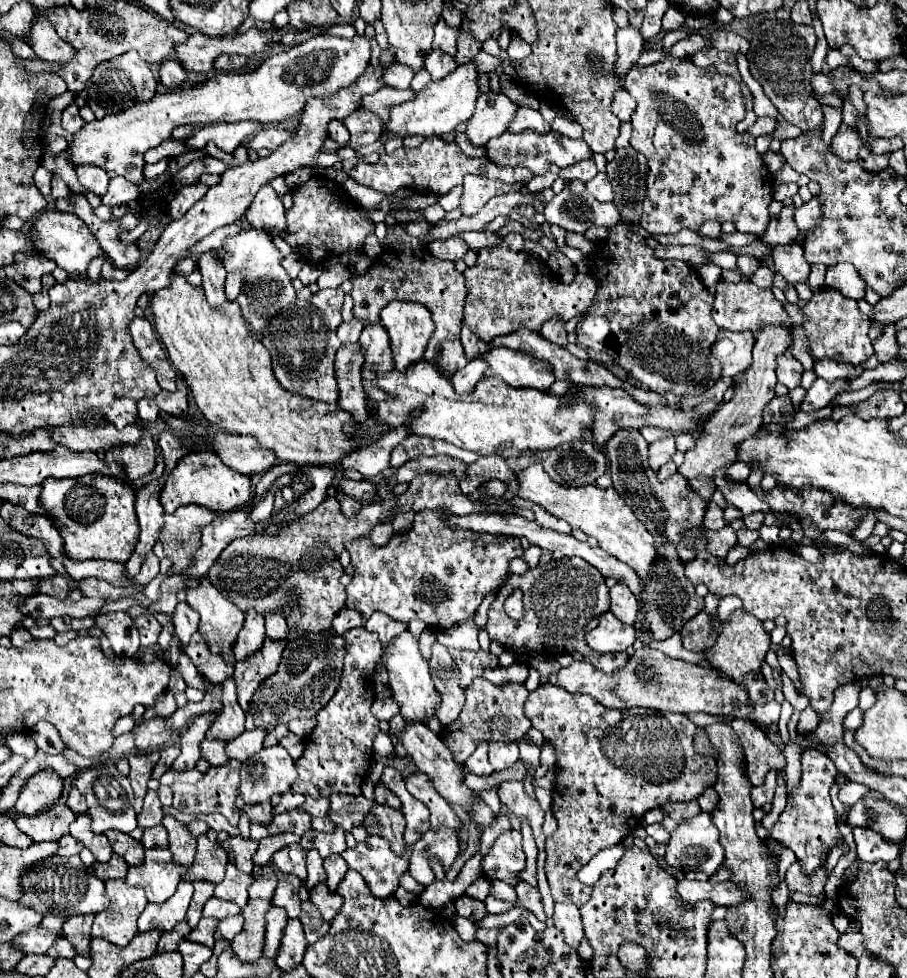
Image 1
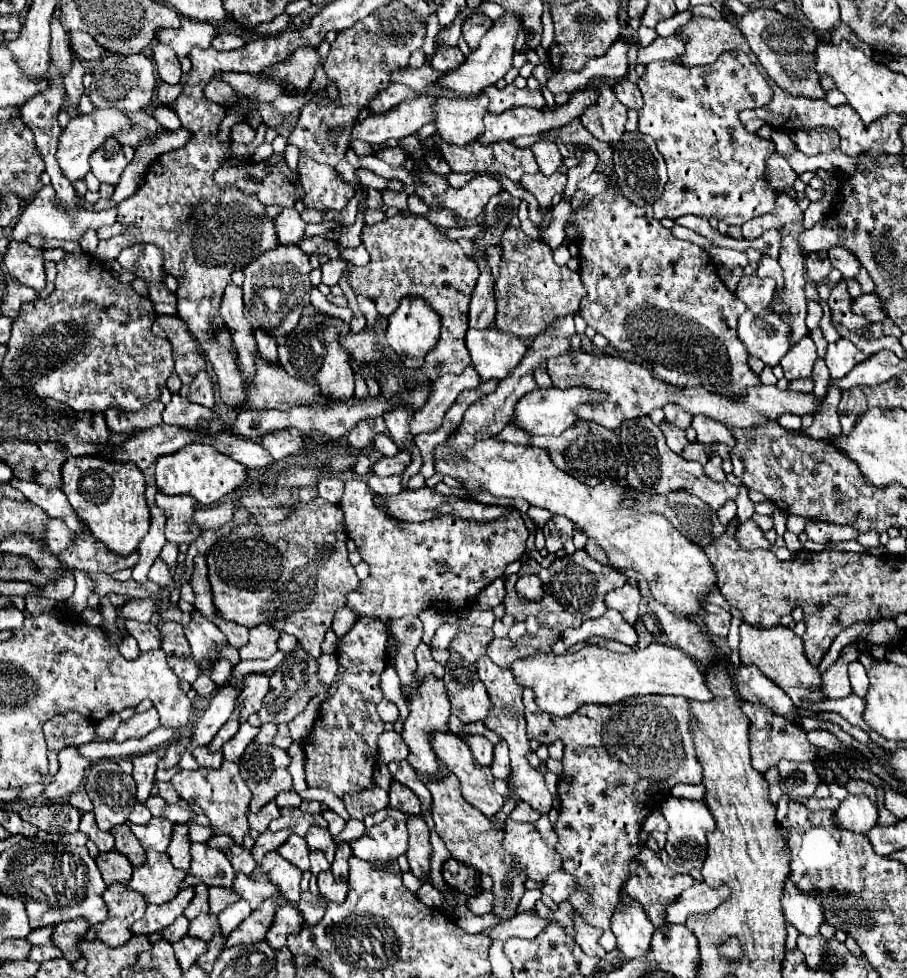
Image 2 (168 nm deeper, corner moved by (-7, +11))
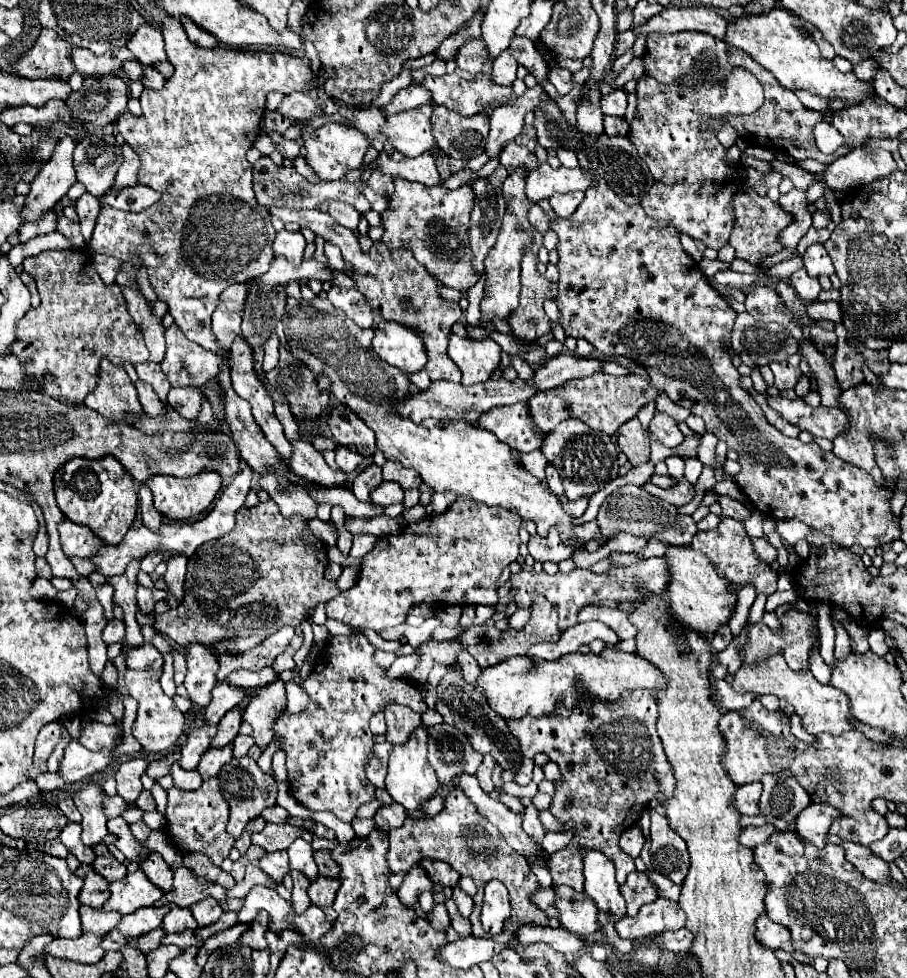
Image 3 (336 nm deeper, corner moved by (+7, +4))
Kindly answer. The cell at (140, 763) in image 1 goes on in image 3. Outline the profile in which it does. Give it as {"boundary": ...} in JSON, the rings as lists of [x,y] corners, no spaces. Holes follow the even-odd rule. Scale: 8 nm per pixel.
{"boundary":[[[130,759],[126,763],[120,765],[120,769],[116,771],[116,783],[118,783],[118,795],[126,801],[126,803],[134,803],[136,797],[142,791],[142,783],[140,783],[140,775],[146,771],[148,761],[146,759]]]}

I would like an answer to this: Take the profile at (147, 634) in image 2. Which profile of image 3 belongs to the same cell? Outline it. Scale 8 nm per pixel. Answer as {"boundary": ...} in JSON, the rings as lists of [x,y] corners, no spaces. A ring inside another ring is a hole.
{"boundary":[[[144,643],[140,647],[132,647],[128,651],[128,659],[126,659],[126,665],[134,671],[144,671],[144,669],[152,669],[152,671],[162,671],[162,655],[160,651],[150,645],[150,643]]]}

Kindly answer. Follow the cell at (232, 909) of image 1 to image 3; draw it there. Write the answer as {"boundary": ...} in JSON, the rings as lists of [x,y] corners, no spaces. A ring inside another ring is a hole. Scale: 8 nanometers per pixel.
{"boundary":[[[208,897],[192,907],[192,917],[198,921],[198,927],[206,927],[214,923],[222,915],[222,909],[214,897]]]}

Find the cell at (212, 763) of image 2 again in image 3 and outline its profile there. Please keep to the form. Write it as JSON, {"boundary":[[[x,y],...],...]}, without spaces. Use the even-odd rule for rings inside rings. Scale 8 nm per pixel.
{"boundary":[[[178,763],[170,767],[170,775],[174,779],[174,785],[182,791],[194,791],[202,785],[202,777],[198,775],[198,771],[184,771]]]}

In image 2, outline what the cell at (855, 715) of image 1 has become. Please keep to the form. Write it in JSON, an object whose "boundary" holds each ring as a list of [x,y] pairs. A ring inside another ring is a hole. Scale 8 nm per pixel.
{"boundary":[[[854,660],[854,662],[848,664],[848,676],[850,676],[852,692],[858,694],[860,698],[864,698],[866,692],[868,692],[869,679],[866,670],[864,670],[864,666],[862,666],[858,660]]]}

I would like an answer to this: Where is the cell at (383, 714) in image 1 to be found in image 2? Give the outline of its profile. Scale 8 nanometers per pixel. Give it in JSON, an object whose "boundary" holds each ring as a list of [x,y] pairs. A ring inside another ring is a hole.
{"boundary":[[[386,698],[378,704],[378,714],[380,714],[380,718],[384,722],[396,722],[398,720],[398,708],[396,708],[396,704],[390,702],[390,700],[386,700]]]}

